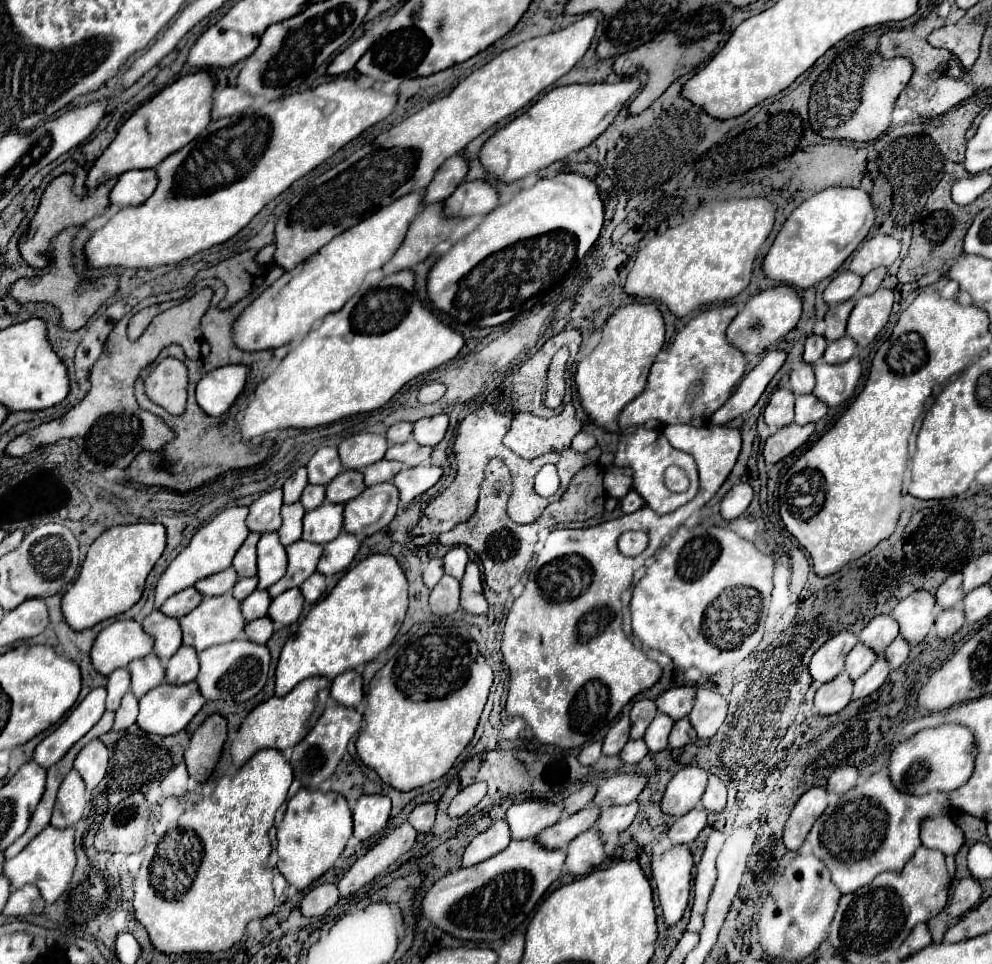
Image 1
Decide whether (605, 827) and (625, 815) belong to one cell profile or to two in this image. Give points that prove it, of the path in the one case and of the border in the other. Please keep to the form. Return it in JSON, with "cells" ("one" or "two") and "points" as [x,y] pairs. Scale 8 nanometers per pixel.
{"cells":"one","points":[[626,818]]}

